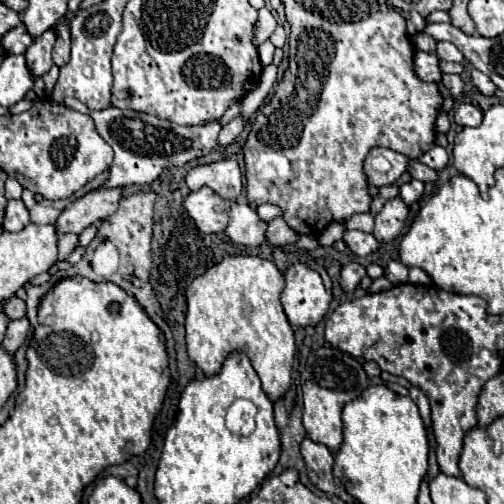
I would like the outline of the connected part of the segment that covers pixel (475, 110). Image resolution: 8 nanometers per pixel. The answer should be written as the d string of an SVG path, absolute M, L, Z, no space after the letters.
M461 103L455 111L455 121L457 125L469 125L469 127L477 127L481 123L483 111L471 103Z

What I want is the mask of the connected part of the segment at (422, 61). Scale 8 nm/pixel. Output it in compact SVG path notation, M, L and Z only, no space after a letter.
M421 51L415 53L413 69L421 81L427 81L427 83L439 81L439 59L433 53L421 53Z

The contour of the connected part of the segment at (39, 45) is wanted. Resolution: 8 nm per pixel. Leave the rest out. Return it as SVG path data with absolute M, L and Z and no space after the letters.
M57 25L51 27L51 29L47 29L27 49L25 57L27 57L27 63L29 63L29 67L31 67L31 71L33 71L35 77L41 77L41 75L45 75L51 69L51 65L53 65L51 51L53 51L55 39L57 39Z

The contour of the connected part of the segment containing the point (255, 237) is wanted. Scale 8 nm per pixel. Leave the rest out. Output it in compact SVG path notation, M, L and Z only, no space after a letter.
M233 203L227 211L227 215L229 215L229 223L227 223L223 235L229 241L233 241L237 245L245 245L245 247L261 245L265 241L267 223L261 221L259 215L249 205Z

